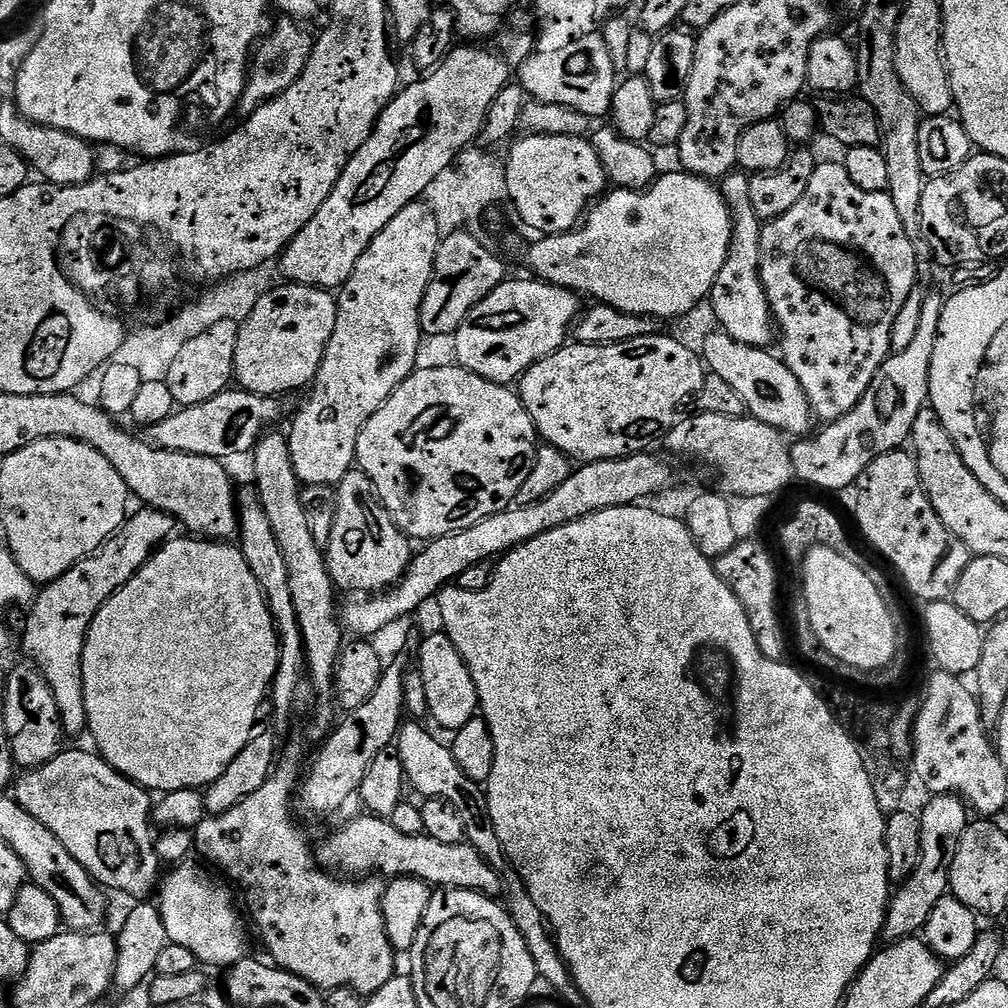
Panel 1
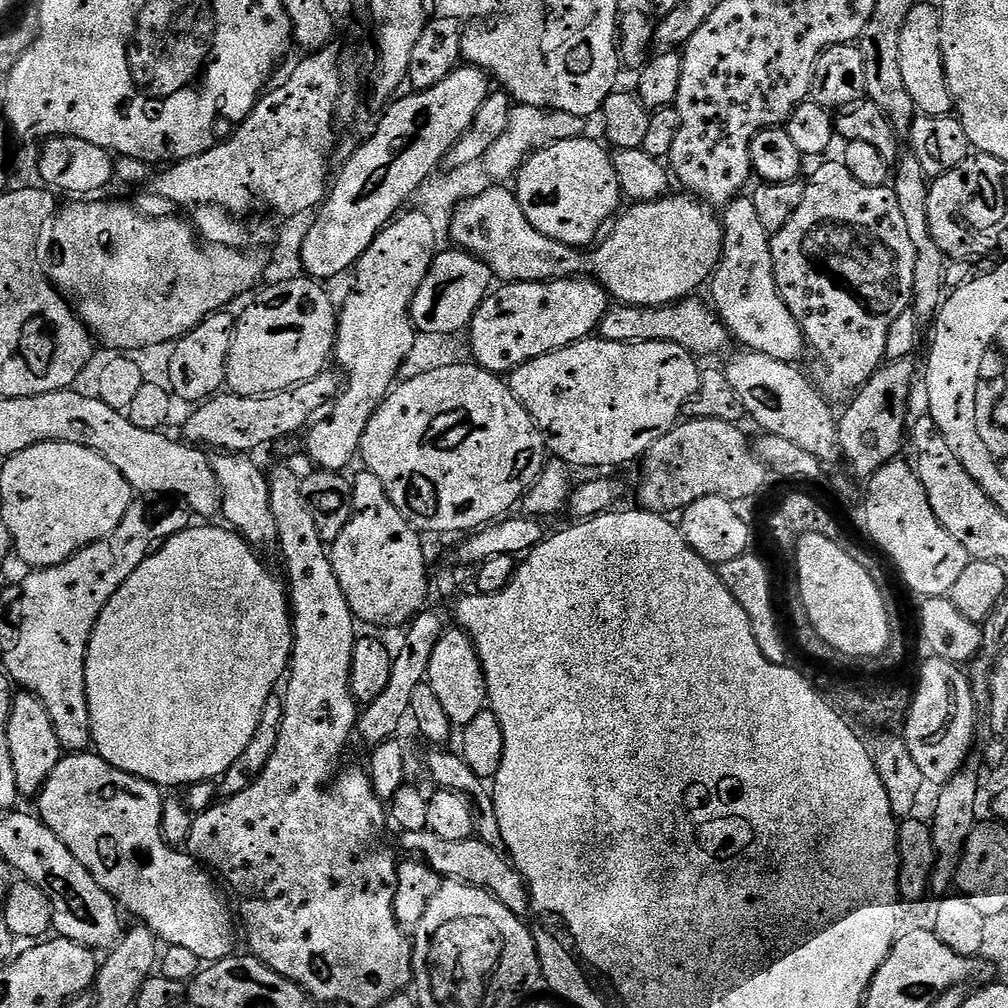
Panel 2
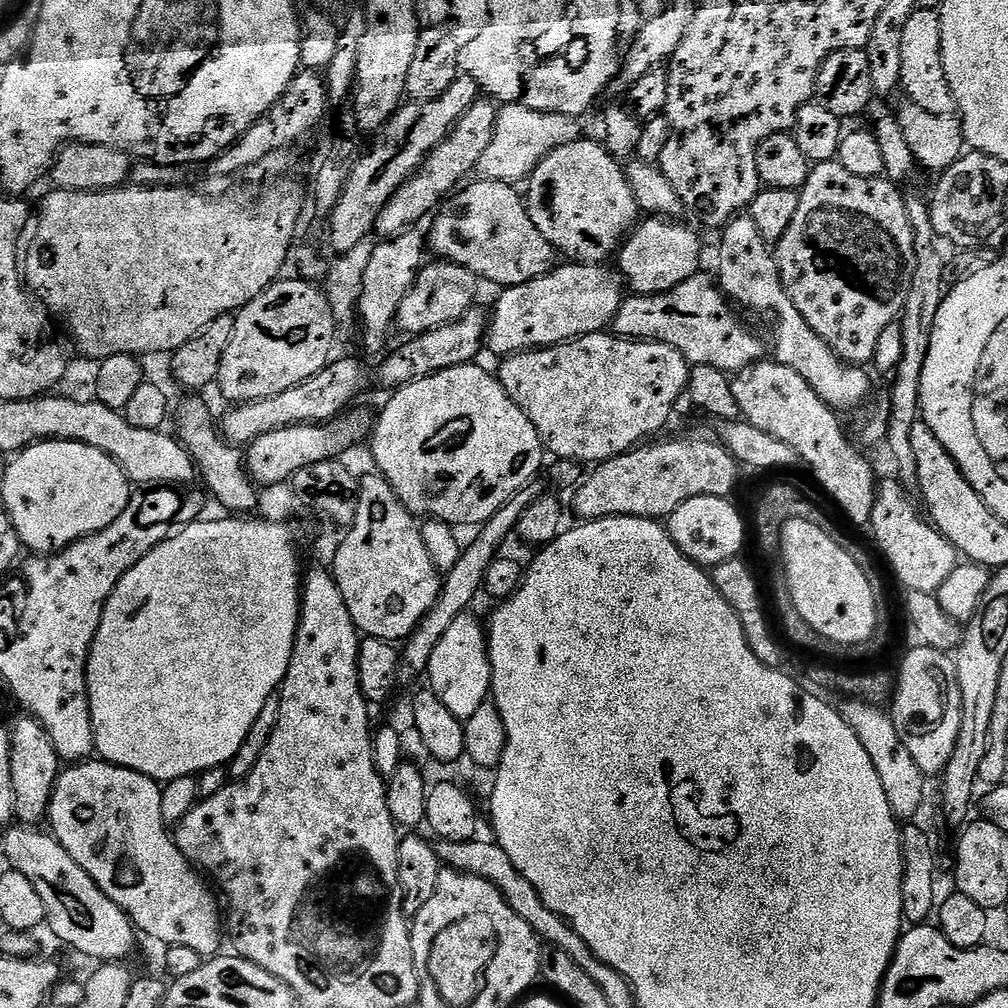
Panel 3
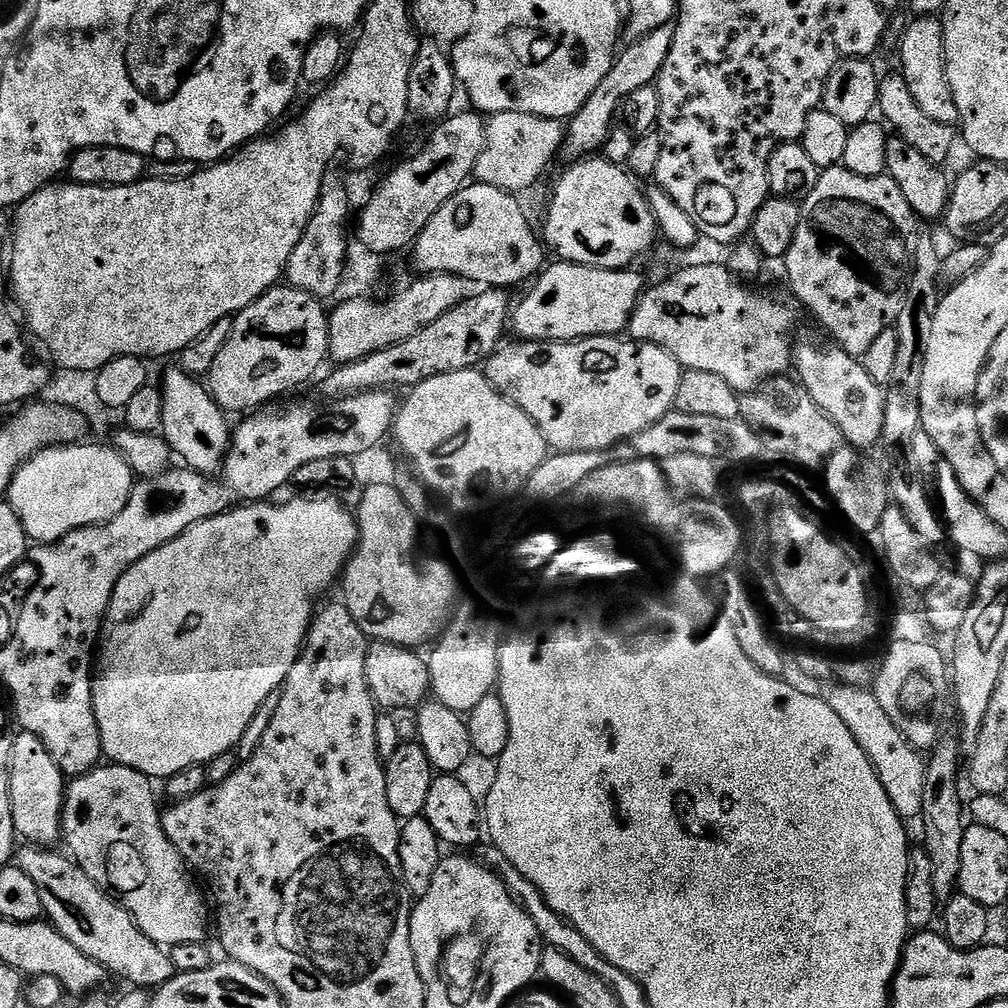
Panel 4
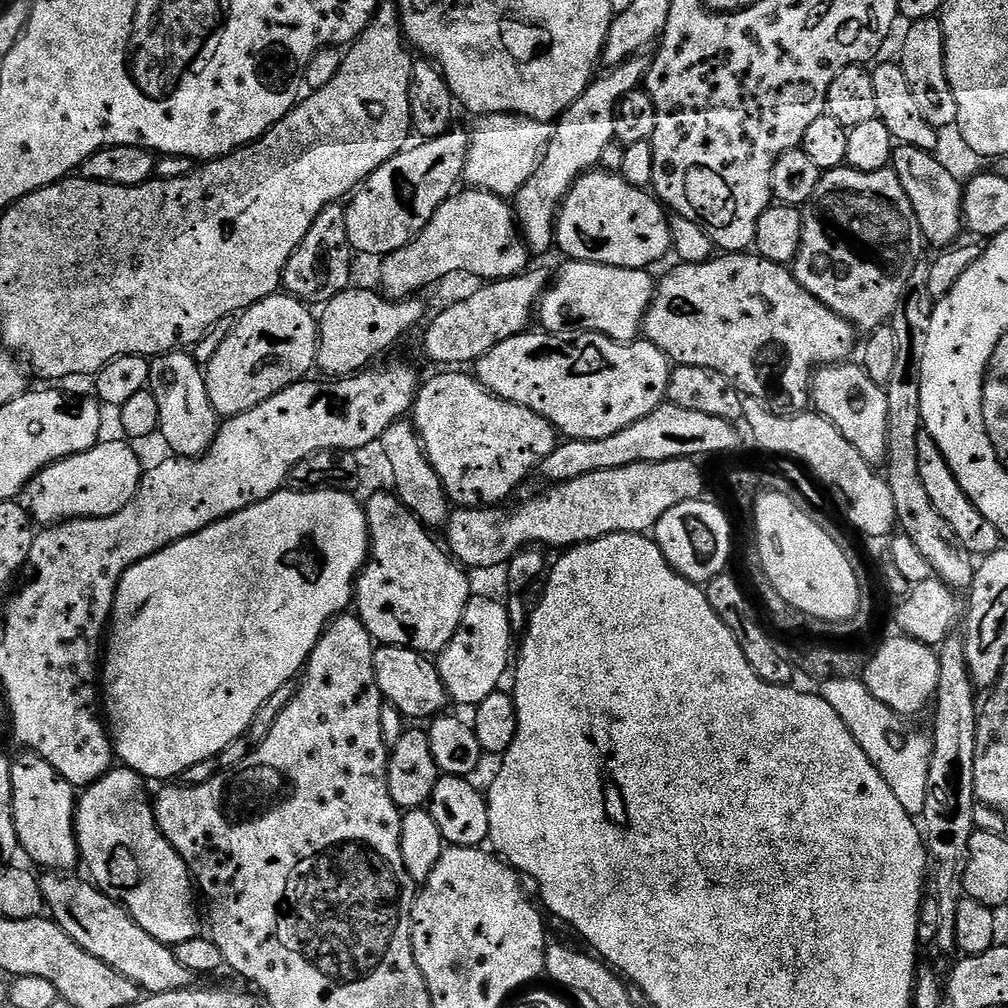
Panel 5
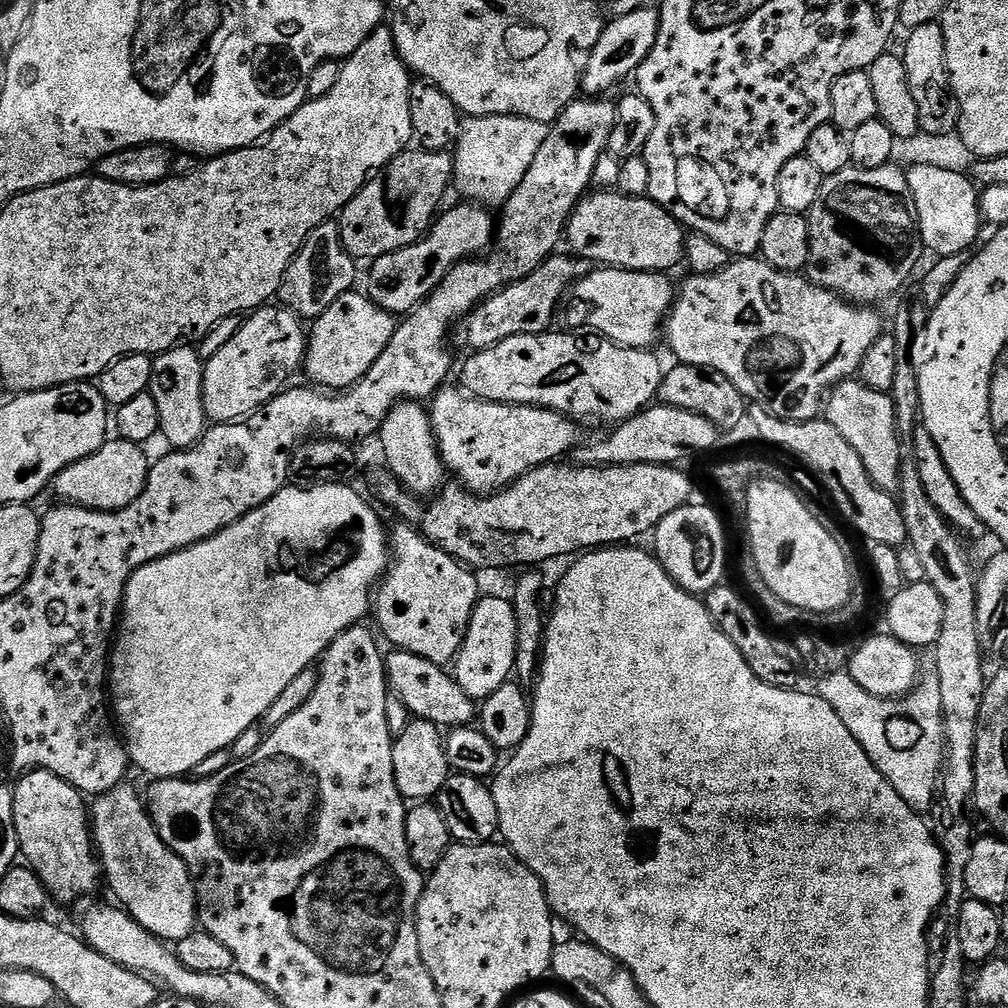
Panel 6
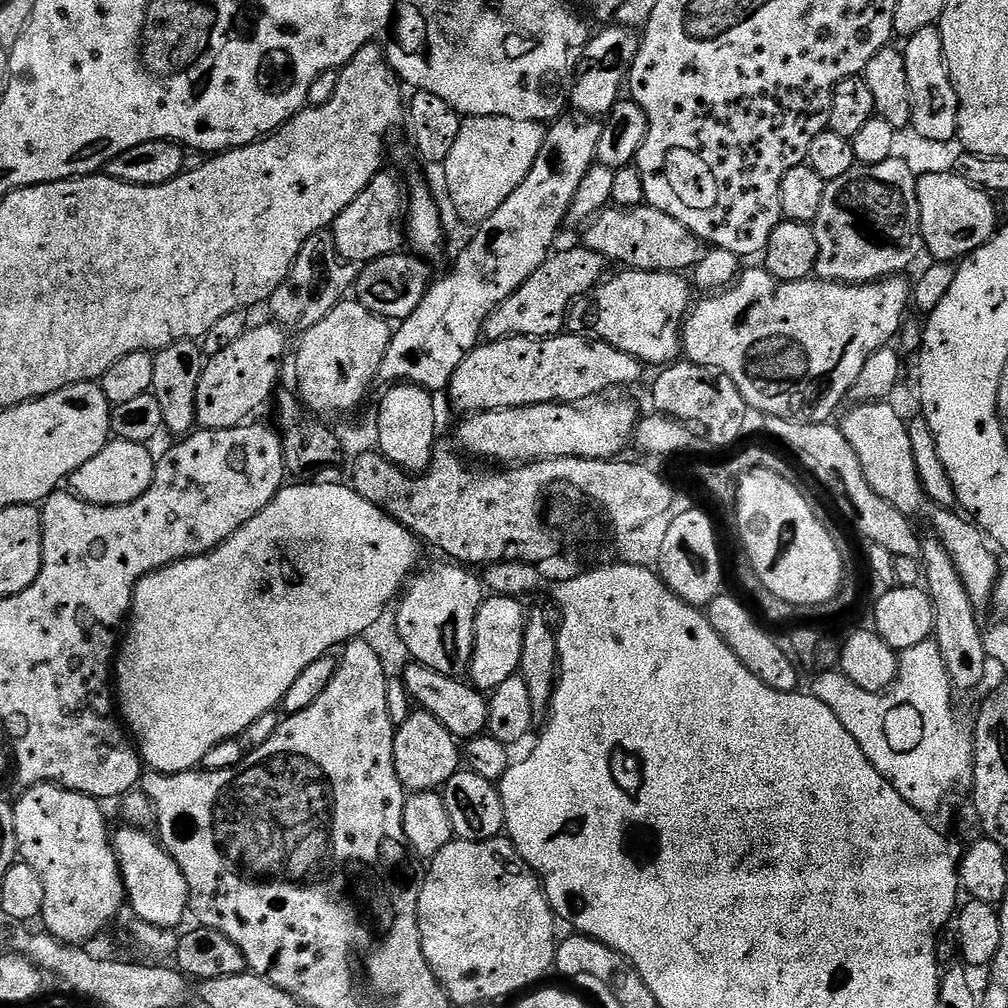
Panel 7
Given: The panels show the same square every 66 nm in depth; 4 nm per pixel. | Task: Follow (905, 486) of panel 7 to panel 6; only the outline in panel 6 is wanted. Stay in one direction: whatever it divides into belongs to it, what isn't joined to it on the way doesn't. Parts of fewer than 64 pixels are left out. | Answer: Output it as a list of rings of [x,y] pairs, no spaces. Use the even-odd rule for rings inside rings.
[[[856,378],[843,380],[827,393],[826,419],[842,438],[846,438],[846,442],[850,442],[850,446],[854,446],[874,486],[889,494],[895,493],[900,487],[902,441],[896,429],[896,411],[891,395],[861,384]]]

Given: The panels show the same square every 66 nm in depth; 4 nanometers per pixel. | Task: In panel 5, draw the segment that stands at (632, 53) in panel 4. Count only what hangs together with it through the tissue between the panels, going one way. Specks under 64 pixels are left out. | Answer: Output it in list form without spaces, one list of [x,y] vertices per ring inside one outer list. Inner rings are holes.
[[[641,54],[631,56],[626,62],[609,67],[608,73],[605,76],[603,74],[597,75],[589,84],[588,89],[555,121],[552,136],[544,148],[544,155],[539,166],[526,182],[526,186],[522,186],[522,190],[518,190],[514,197],[514,215],[529,253],[553,251],[556,239],[556,215],[560,212],[560,205],[563,204],[564,197],[568,195],[568,191],[576,185],[576,181],[584,173],[593,171],[599,165],[602,150],[606,150],[606,146],[615,141],[616,109],[620,106],[620,99],[626,94],[637,91],[642,82],[647,81],[649,63],[649,57]]]

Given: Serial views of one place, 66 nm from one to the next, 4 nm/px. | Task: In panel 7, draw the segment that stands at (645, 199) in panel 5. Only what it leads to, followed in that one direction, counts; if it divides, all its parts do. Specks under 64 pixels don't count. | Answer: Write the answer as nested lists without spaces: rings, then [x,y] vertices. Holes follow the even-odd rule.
[[[608,206],[592,216],[584,230],[583,247],[602,254],[613,265],[620,264],[616,266],[637,272],[684,274],[696,267],[696,261],[702,255],[702,242],[698,237],[686,230],[678,218],[670,218],[670,214],[662,214],[657,208]]]

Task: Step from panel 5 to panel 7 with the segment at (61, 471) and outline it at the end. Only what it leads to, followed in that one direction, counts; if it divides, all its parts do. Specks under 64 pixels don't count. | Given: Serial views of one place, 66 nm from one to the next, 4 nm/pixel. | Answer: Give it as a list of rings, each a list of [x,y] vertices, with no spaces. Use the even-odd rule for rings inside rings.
[[[109,439],[101,452],[94,454],[86,466],[78,466],[70,478],[71,491],[91,504],[129,504],[134,502],[150,486],[156,473],[157,457],[147,444]]]

